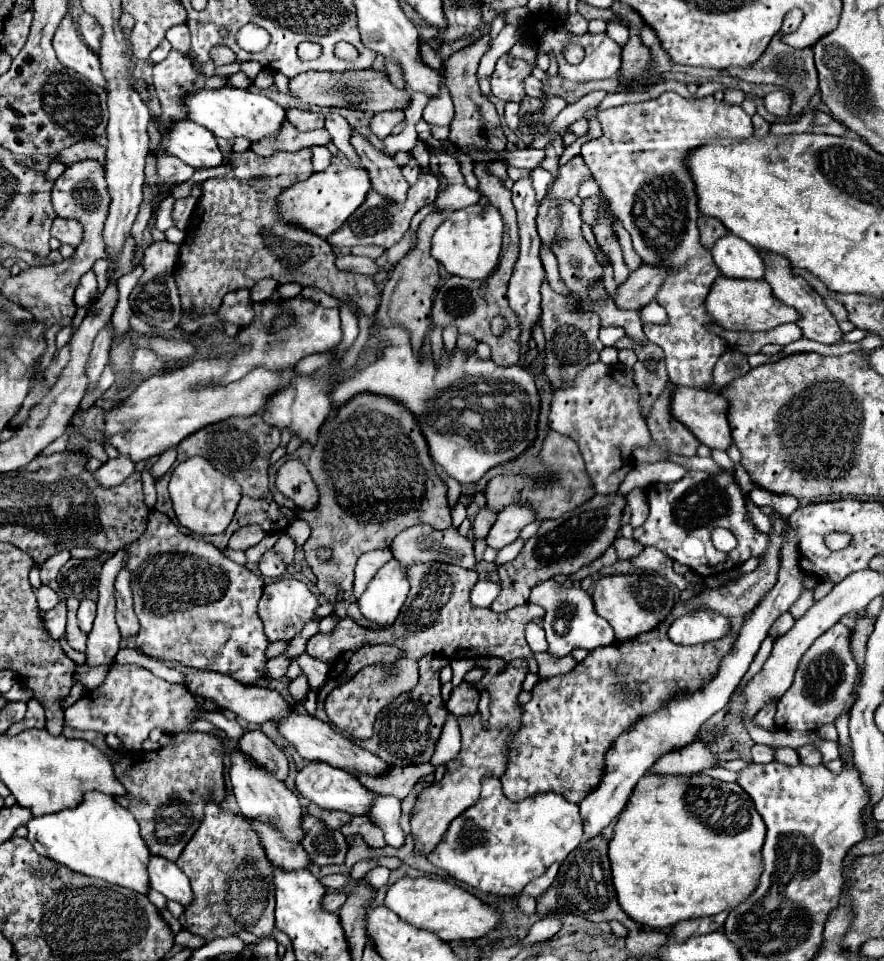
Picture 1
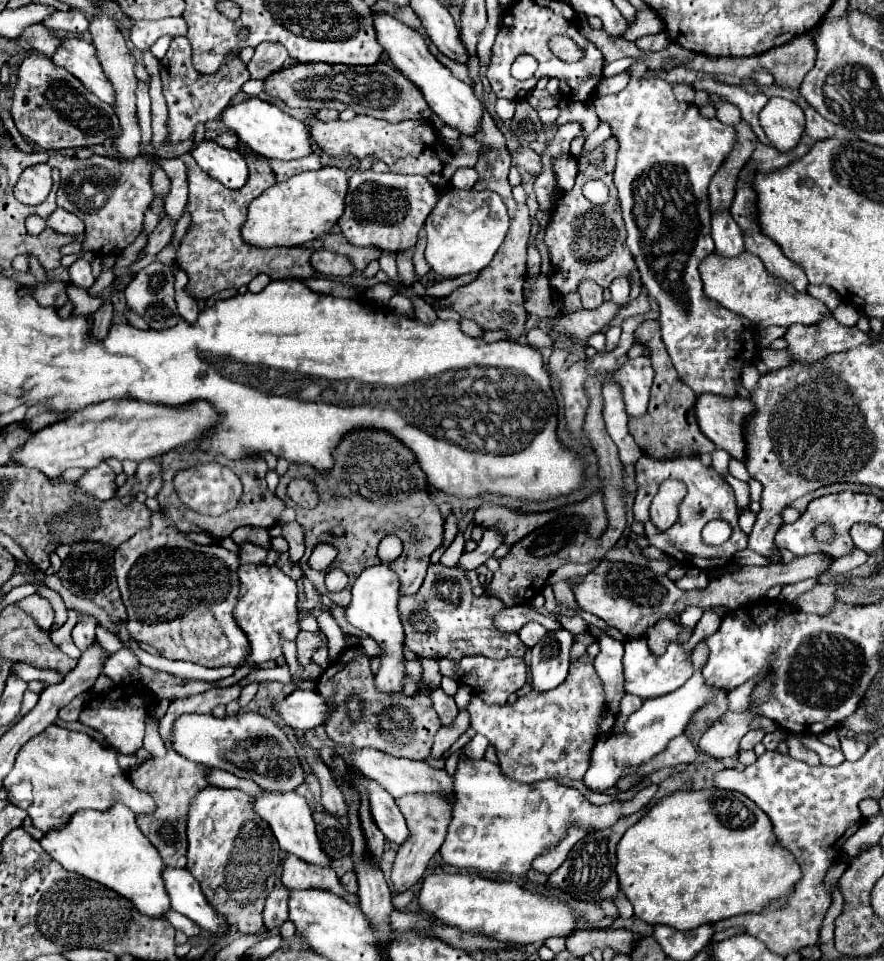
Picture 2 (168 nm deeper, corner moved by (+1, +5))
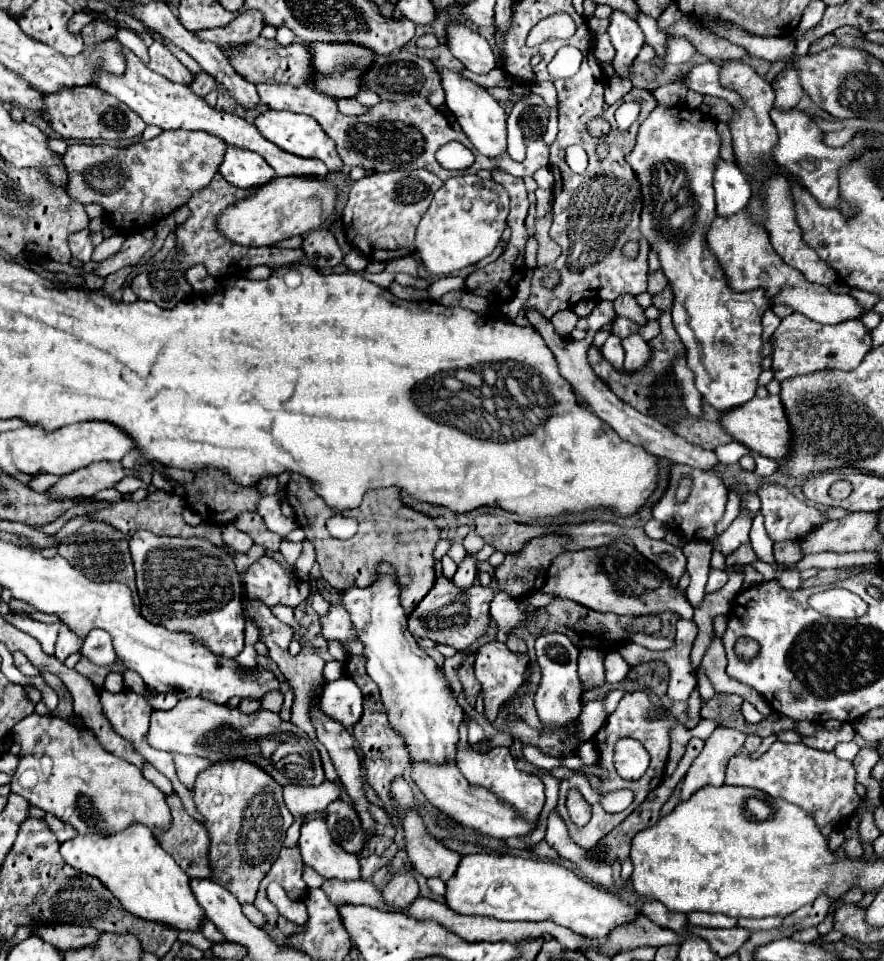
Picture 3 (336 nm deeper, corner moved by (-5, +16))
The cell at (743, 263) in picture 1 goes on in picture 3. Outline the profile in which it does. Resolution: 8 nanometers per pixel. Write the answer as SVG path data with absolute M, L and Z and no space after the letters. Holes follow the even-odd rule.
M718 160L714 172L714 190L716 190L716 210L718 216L732 216L748 204L752 198L752 186L748 184L744 172L736 162Z

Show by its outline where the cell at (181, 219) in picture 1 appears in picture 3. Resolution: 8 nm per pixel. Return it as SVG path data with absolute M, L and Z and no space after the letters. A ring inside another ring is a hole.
M134 234L134 236L128 236L120 248L120 252L116 252L114 256L102 260L98 264L98 268L94 270L96 276L102 276L106 278L108 274L124 268L124 266L136 266L140 262L140 258L152 248L154 240L144 240L140 234Z

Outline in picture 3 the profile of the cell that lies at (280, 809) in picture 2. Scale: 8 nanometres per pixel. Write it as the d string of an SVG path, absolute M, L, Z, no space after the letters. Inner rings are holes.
M322 818L302 826L300 842L304 862L324 880L360 880L358 856L344 852L332 838Z

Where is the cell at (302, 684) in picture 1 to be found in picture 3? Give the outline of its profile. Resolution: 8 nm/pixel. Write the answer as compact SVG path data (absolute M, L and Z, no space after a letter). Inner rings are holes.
M276 604L276 606L272 606L270 610L272 610L272 614L274 614L278 620L282 620L282 622L290 624L294 630L298 630L298 628L300 628L300 624L298 624L298 622L296 622L296 618L294 618L294 610L292 610L292 608L282 606L282 604Z

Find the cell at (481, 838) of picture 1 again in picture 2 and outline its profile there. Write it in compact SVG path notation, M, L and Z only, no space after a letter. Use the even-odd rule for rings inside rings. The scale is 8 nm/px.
M468 759L458 763L458 771L454 775L454 791L456 791L456 805L452 823L448 827L446 841L440 847L442 861L464 869L464 871L480 871L480 873L508 873L516 877L526 877L530 871L532 861L556 847L568 835L570 827L580 827L584 831L600 831L612 827L620 817L632 815L640 811L656 793L656 785L642 789L634 799L622 803L608 803L608 805L592 805L578 789L562 785L558 781L542 781L542 783L518 783L500 773L500 767L486 761L486 759Z

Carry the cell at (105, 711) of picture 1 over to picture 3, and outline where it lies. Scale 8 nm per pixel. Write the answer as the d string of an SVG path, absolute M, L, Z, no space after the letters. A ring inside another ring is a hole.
M102 690L102 692L100 692L100 702L102 702L104 714L108 716L112 728L114 728L122 738L126 738L128 742L132 742L134 748L136 748L136 752L142 754L146 760L150 760L150 764L152 764L158 772L162 772L172 784L176 784L176 782L178 782L178 776L176 776L176 770L174 770L174 758L172 758L172 756L164 756L164 752L156 752L156 750L150 748L148 742L146 742L146 732L148 732L150 714L152 714L150 704L148 704L140 694L134 694L134 692L130 692L130 690L126 690L126 692L122 690L122 692L118 692L118 694L112 694L112 692L108 692L108 690Z

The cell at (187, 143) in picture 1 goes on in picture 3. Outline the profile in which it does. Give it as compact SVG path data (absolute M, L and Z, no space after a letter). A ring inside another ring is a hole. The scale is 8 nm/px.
M228 146L224 162L220 164L220 174L232 184L242 190L260 188L272 180L276 180L276 172L266 164L266 160L248 150L240 150L234 146Z

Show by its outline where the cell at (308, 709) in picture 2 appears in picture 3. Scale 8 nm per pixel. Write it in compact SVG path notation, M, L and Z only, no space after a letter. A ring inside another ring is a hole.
M344 676L336 682L324 684L318 706L322 712L328 712L328 716L350 728L362 716L362 692L352 678Z

